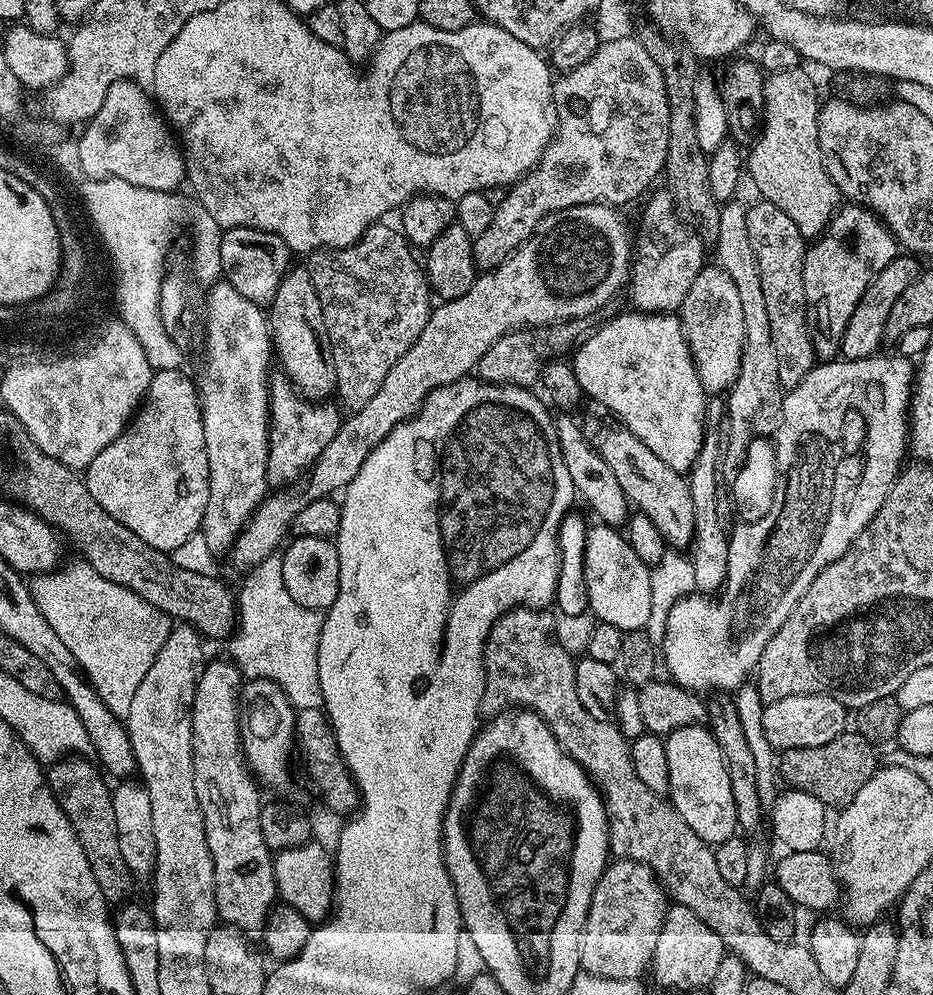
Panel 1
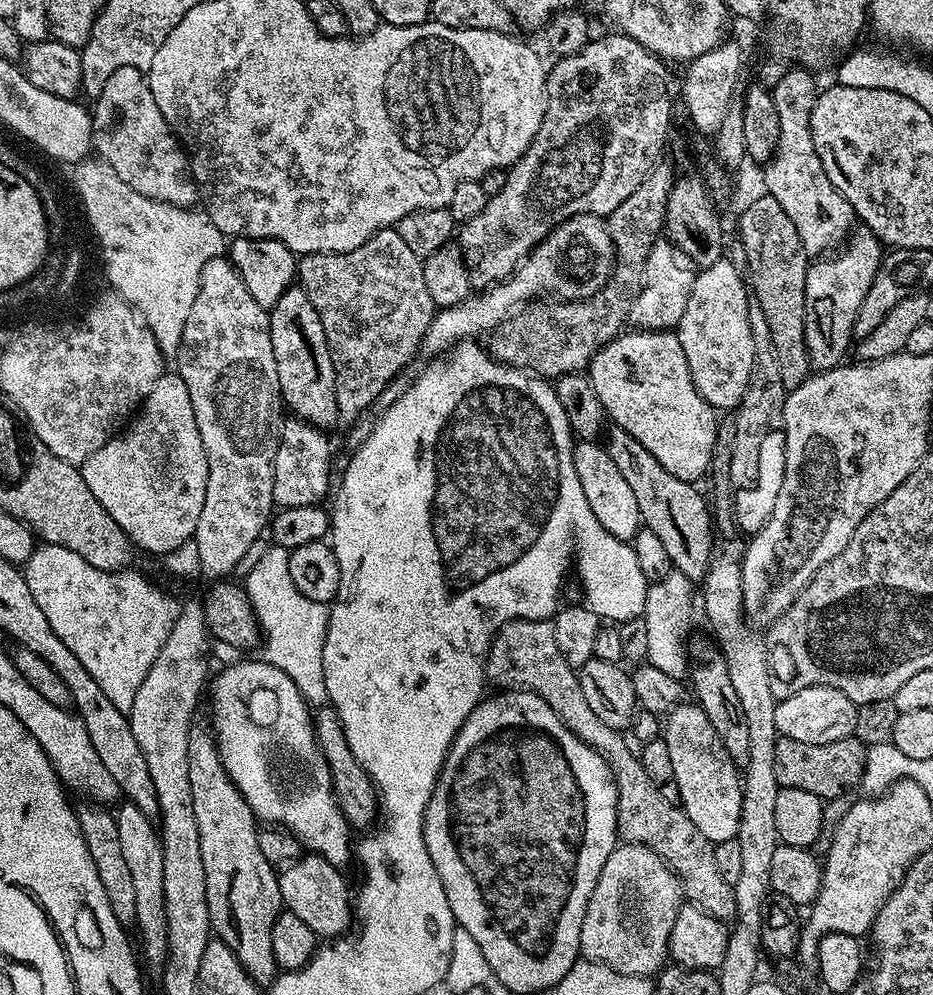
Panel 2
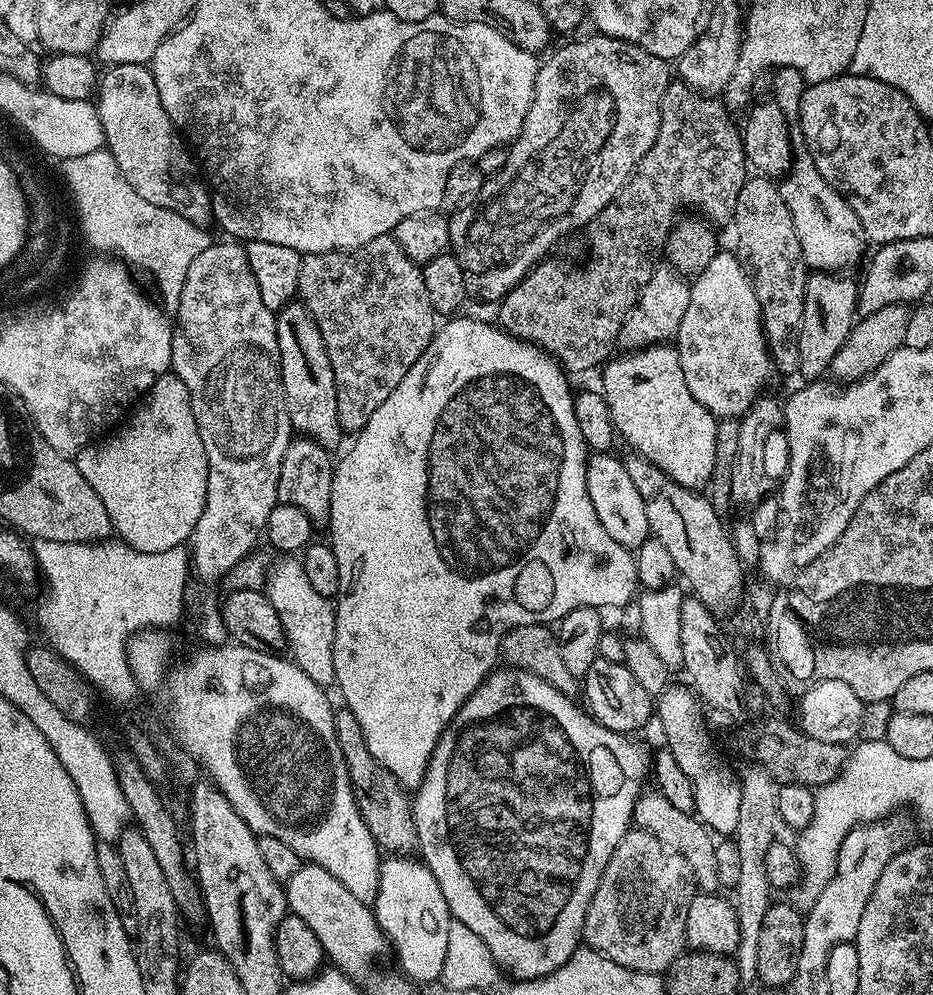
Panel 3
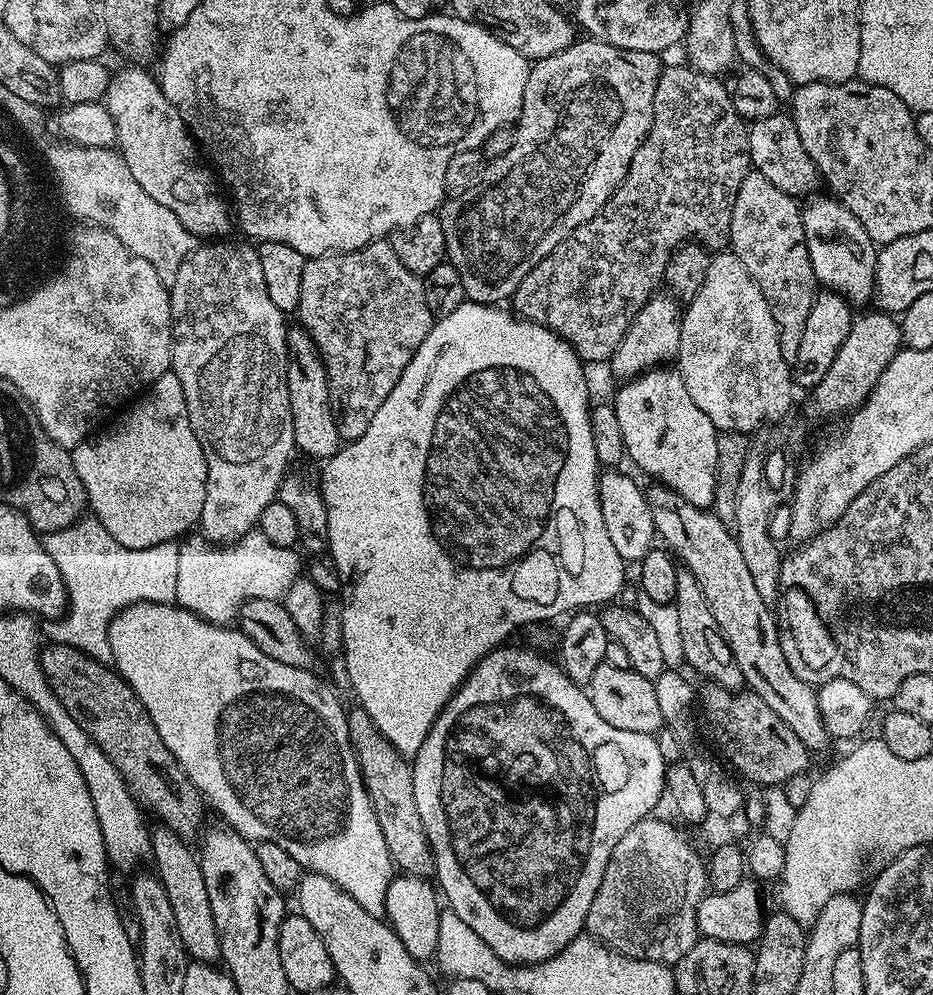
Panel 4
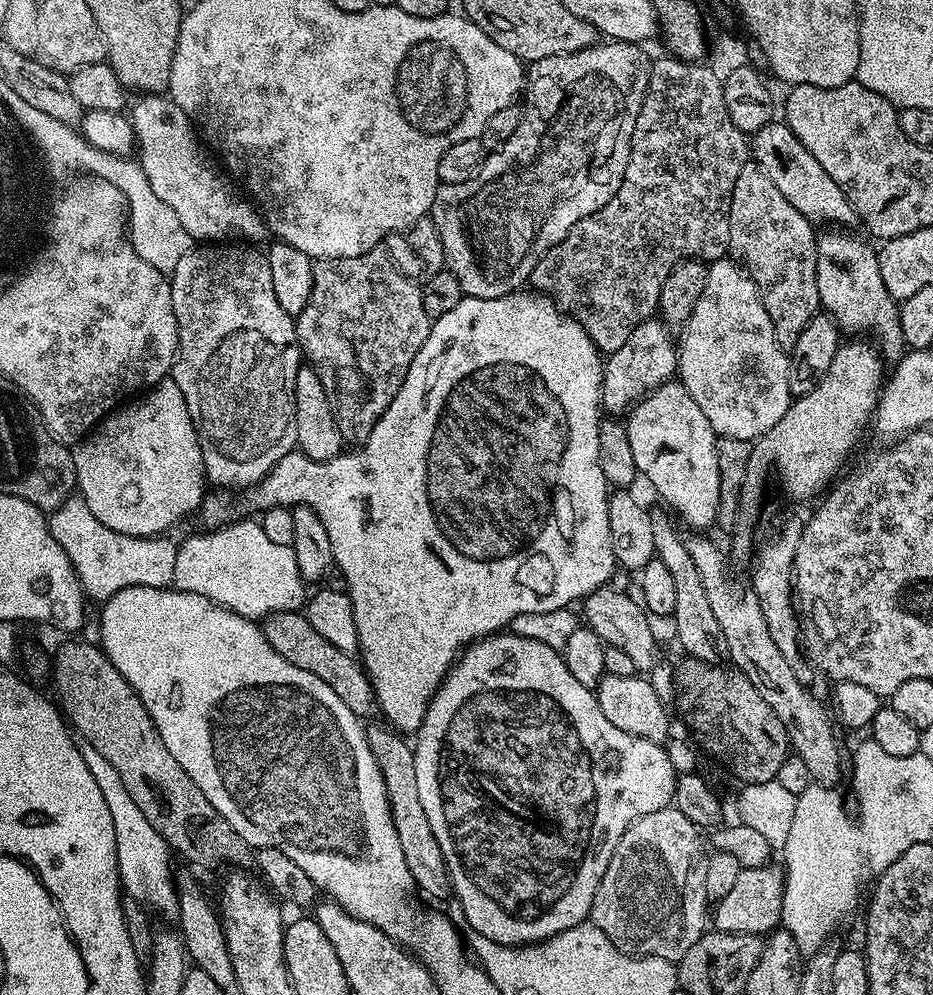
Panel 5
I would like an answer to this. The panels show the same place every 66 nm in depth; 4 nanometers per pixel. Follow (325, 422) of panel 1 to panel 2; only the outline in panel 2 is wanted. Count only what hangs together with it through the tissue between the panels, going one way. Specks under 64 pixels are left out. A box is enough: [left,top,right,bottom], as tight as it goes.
[272,419,334,509]

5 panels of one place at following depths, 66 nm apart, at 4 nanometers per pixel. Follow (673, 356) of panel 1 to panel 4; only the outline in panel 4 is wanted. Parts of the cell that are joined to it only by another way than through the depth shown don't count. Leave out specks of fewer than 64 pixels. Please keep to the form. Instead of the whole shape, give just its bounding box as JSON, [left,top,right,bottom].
[614,366,718,509]

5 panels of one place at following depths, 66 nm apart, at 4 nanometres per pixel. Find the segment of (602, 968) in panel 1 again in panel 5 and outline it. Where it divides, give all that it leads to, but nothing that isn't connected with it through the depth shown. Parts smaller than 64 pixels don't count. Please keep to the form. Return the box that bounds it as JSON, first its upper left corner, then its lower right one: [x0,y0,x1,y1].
[590,806,710,962]

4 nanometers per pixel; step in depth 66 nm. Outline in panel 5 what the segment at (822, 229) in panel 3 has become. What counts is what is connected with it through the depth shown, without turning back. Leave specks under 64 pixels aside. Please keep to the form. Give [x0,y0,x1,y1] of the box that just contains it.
[816,230,906,362]

